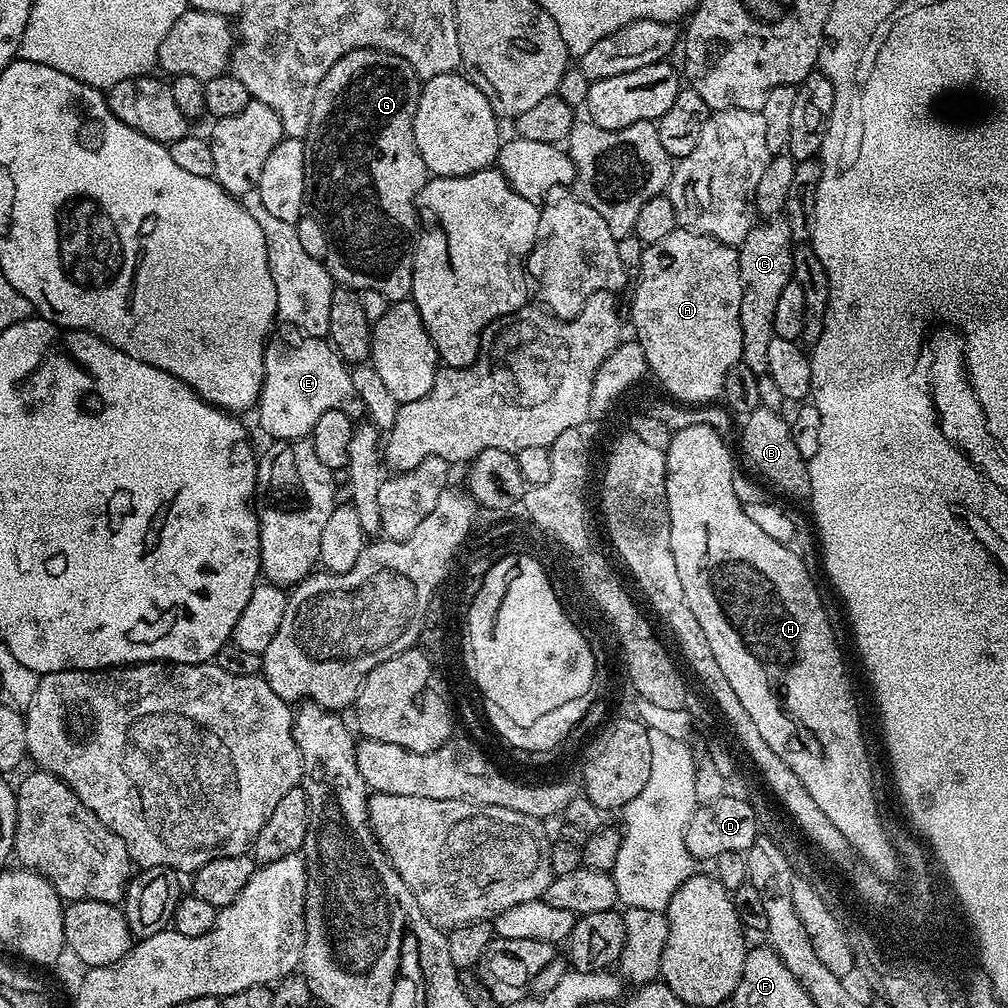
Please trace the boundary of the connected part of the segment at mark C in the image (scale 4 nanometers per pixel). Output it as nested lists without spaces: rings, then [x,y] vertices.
[[[768,218],[757,223],[746,234],[738,246],[740,254],[740,277],[744,293],[740,307],[740,325],[742,326],[742,354],[740,359],[754,375],[763,376],[768,371],[766,362],[768,348],[772,341],[772,319],[774,309],[778,307],[778,294],[794,279],[792,271],[792,249],[794,241],[787,219]]]

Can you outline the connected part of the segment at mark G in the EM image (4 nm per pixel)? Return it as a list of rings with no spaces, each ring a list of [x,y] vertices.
[[[359,48],[346,54],[318,82],[316,93],[312,99],[312,124],[308,128],[306,147],[304,150],[304,195],[310,198],[310,208],[317,220],[323,224],[328,235],[328,249],[322,261],[337,285],[353,289],[359,293],[366,290],[378,290],[390,302],[409,299],[412,295],[412,254],[414,241],[418,235],[418,217],[416,214],[416,196],[422,186],[430,178],[426,162],[422,162],[422,154],[414,146],[414,130],[412,119],[418,106],[418,98],[422,81],[416,71],[402,58],[389,52],[379,52],[377,48]]]

